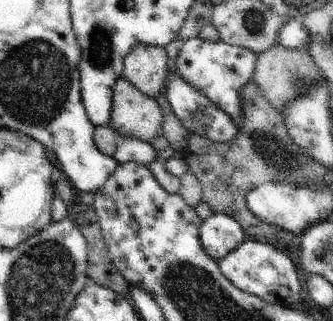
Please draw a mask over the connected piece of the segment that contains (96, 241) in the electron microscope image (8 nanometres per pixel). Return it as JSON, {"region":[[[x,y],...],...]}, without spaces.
{"region":[[[99,221],[80,227],[80,233],[88,243],[87,276],[90,281],[108,287],[125,296],[129,291],[128,281],[120,275],[109,256],[109,249],[101,232]]]}

